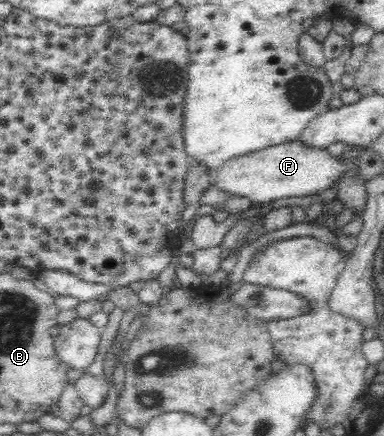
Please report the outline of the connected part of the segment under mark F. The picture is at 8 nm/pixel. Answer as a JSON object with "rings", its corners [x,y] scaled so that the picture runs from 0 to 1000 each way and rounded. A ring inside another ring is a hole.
{"rings":[[[781,321],[690,337],[599,365],[549,399],[549,420],[602,450],[648,452],[661,466],[701,466],[740,452],[786,452],[849,436],[896,397],[914,397],[888,362],[867,360],[849,339],[807,337]]]}

